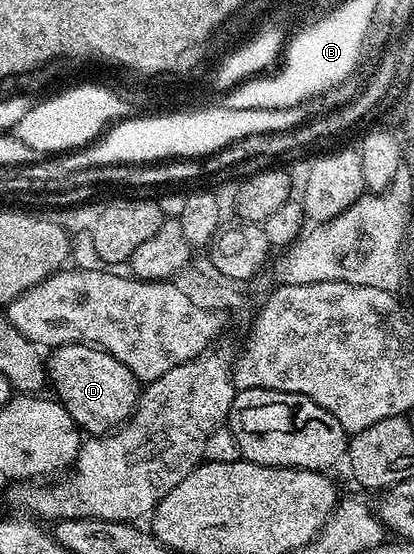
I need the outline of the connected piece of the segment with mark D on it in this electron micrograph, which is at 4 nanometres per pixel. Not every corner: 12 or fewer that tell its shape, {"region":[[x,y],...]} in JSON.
{"region":[[87,343],[47,355],[57,402],[90,436],[133,414],[143,390]]}

